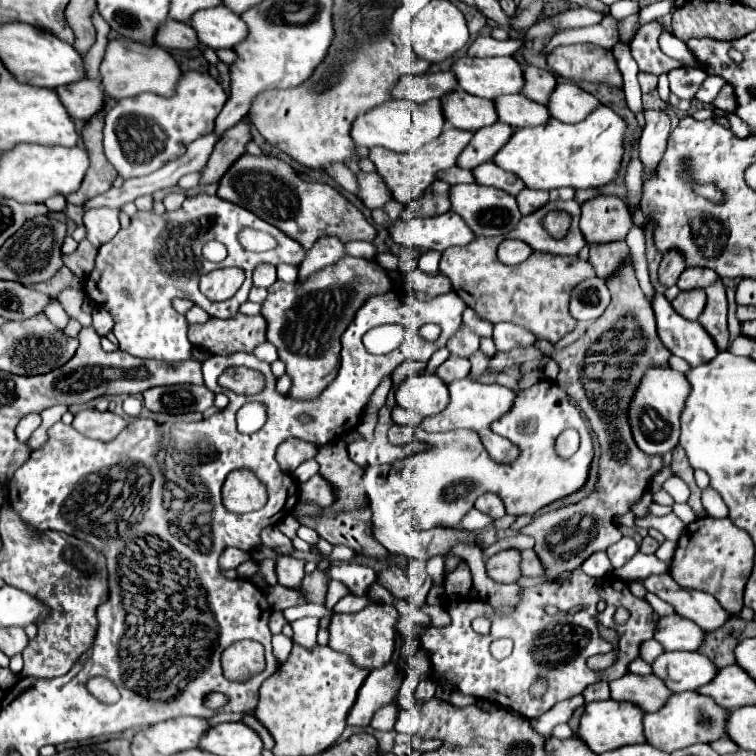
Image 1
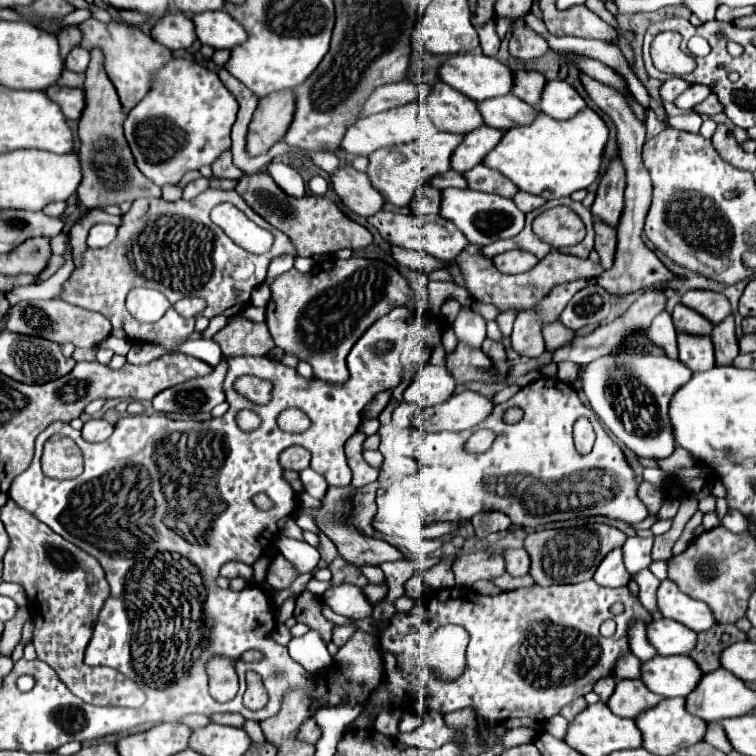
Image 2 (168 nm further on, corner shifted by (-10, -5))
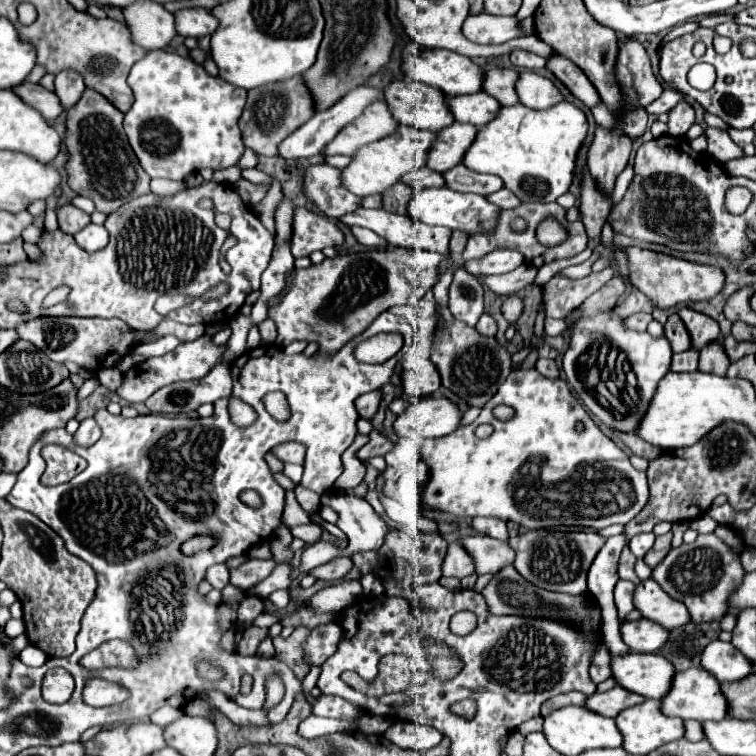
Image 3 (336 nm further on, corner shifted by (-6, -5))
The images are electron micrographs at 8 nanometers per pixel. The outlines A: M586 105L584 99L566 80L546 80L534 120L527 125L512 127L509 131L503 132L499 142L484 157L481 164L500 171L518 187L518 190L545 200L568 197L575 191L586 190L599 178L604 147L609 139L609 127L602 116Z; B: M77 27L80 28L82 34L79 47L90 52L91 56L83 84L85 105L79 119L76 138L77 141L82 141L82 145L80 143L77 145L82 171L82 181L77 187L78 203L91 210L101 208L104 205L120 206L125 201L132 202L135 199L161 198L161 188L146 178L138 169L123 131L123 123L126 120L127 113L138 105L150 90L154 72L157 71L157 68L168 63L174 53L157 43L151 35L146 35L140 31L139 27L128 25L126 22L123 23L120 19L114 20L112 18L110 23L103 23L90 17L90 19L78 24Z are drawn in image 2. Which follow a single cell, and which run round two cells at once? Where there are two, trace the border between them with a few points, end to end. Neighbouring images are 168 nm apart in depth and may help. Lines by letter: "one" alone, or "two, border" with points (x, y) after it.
A: two, border (586, 107), (583, 106), (565, 119), (554, 118), (542, 111), (538, 111)
B: two, border (91, 52), (95, 47), (101, 53), (104, 72), (114, 87), (122, 110), (126, 114)

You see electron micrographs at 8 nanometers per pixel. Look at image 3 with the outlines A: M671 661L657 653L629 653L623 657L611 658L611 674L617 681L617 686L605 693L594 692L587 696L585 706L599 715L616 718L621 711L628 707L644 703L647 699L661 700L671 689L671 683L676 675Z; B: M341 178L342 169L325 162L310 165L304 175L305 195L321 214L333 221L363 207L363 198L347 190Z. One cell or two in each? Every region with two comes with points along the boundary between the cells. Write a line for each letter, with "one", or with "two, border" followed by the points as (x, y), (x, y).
A: two, border (617, 686), (623, 686), (628, 690), (641, 694), (645, 698)
B: one

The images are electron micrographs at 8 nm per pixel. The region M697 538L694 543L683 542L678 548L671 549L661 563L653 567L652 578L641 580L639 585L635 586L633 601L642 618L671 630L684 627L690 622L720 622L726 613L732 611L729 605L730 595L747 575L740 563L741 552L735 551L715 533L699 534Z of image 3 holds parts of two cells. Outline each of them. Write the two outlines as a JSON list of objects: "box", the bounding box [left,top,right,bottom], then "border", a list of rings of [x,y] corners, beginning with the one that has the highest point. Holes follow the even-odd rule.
[{"box":[652,533,747,623],"border":[[[715,533],[699,534],[697,538],[694,543],[683,542],[678,548],[671,549],[661,563],[653,567],[652,578],[670,597],[686,605],[693,623],[720,622],[726,613],[732,611],[729,605],[730,595],[742,583],[747,571],[740,563],[741,552],[735,551]]]},{"box":[633,578,692,629],"border":[[[654,578],[641,580],[635,586],[633,601],[642,618],[659,623],[666,629],[684,627],[692,622],[686,605],[670,597]]]}]

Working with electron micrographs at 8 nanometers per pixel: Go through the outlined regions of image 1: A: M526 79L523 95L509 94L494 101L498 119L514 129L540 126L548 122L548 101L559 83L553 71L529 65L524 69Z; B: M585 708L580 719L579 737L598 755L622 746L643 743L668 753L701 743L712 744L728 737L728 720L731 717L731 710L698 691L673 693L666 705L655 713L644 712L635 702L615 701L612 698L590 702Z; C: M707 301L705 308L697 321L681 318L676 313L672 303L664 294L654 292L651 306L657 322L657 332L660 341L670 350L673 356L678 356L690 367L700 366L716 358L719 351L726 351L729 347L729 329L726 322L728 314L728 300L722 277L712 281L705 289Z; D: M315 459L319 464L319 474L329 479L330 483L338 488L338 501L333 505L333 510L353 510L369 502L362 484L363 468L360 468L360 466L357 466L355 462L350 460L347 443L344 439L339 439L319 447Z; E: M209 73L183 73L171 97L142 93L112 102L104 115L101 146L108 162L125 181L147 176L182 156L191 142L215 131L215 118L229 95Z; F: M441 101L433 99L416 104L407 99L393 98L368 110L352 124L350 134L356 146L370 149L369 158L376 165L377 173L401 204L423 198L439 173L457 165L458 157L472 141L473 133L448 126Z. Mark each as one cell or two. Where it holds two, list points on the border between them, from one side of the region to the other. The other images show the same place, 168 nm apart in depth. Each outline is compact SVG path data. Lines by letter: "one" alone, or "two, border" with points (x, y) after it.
A: two, border (522, 95), (534, 101), (546, 105)
B: two, border (647, 713), (642, 721), (643, 733), (647, 742)
C: two, border (697, 320), (715, 342), (718, 351)
D: one
E: one
F: two, border (447, 125), (438, 137), (413, 151), (399, 152), (381, 146), (375, 146), (370, 149)

